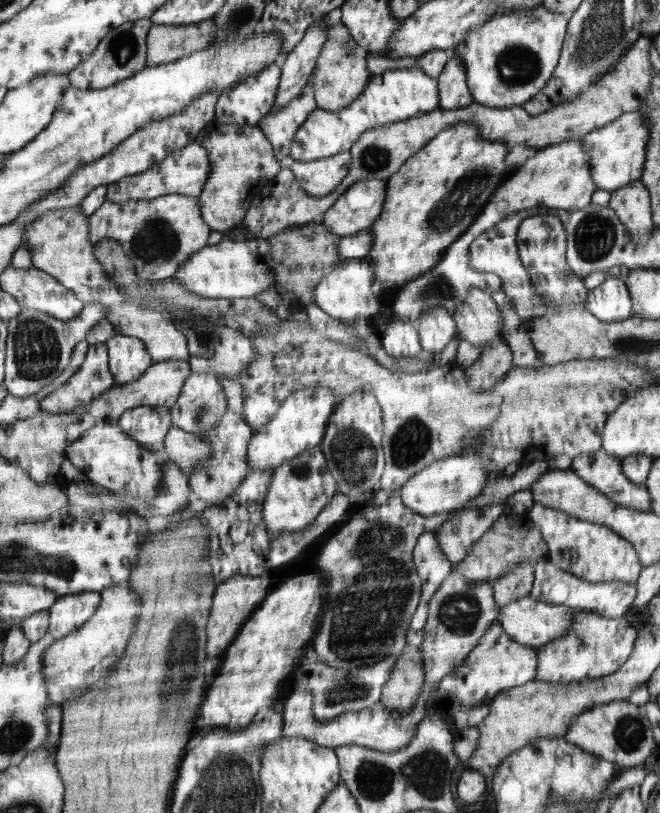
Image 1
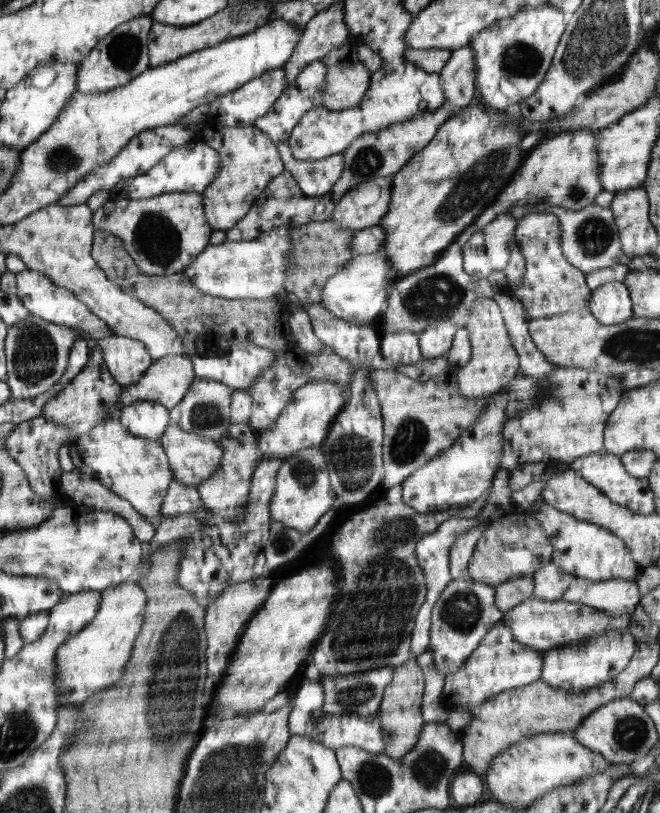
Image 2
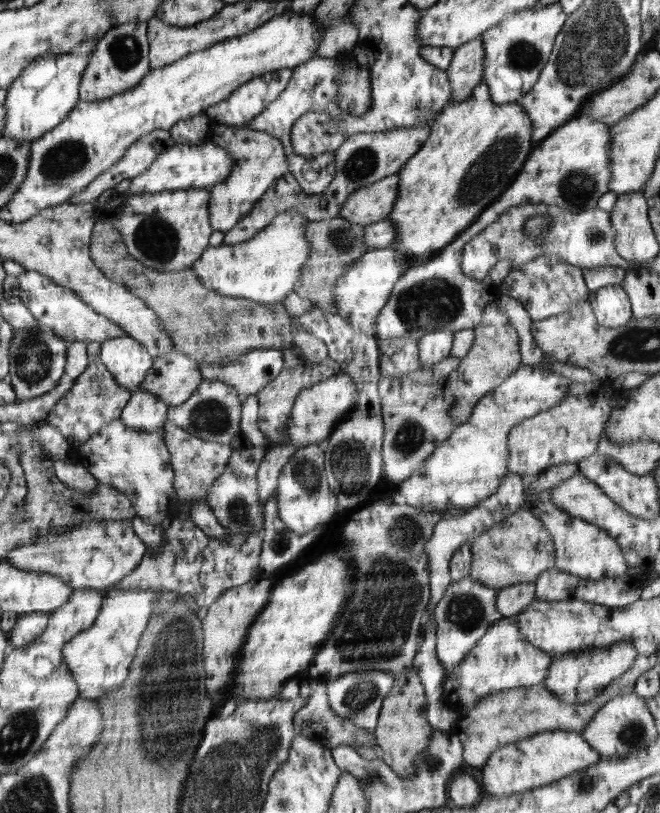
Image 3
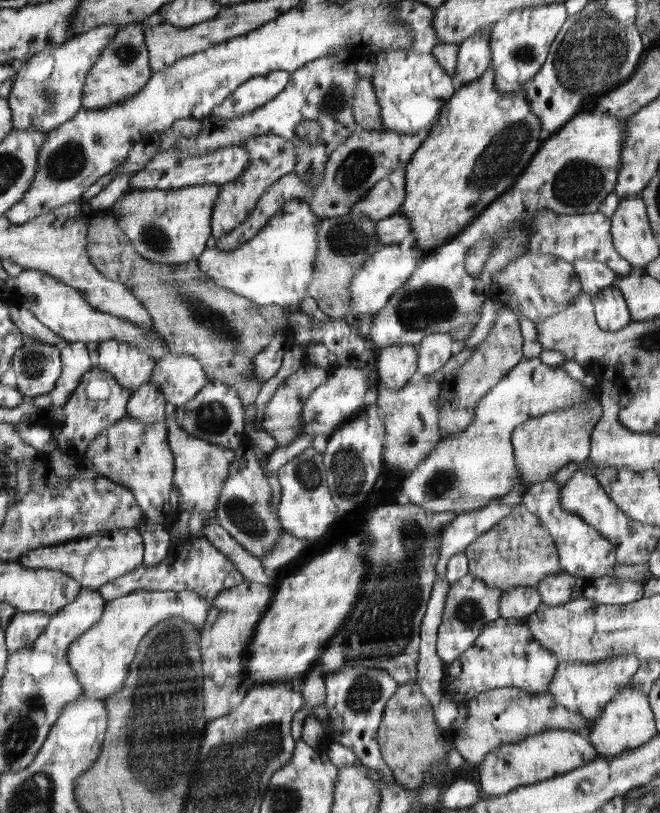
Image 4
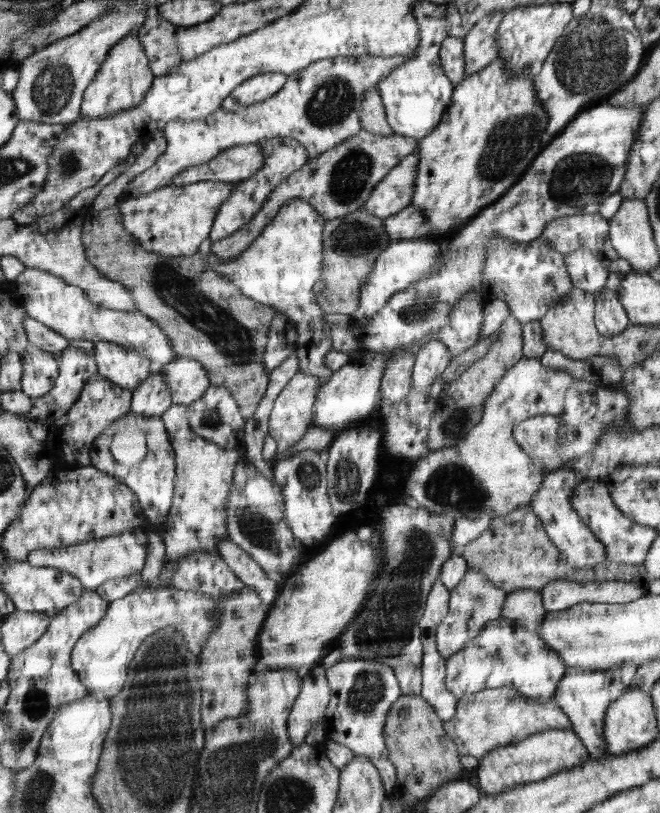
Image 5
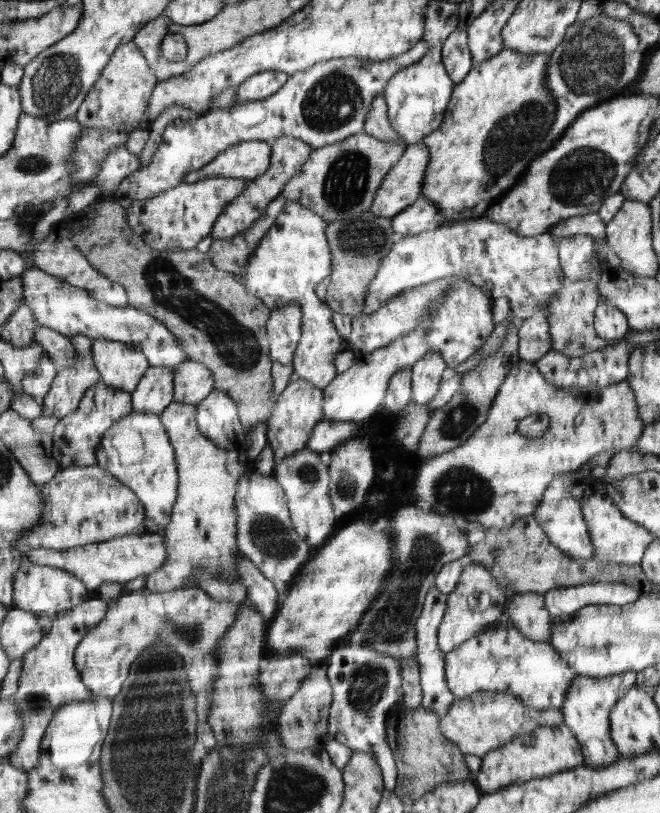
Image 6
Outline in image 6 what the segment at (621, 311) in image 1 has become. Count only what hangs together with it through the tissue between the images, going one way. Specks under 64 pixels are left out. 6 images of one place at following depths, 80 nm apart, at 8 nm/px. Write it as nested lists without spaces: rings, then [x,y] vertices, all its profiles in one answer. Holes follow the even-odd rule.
[[[599,299],[596,304],[592,326],[595,330],[595,335],[605,341],[615,342],[616,340],[621,340],[629,332],[629,327],[627,327],[624,314],[619,312],[614,306],[602,302],[602,299]]]

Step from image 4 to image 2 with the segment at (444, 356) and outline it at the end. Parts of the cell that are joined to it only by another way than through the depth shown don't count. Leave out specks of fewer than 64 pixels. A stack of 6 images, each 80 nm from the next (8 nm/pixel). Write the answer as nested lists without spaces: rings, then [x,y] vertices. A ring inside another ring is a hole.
[[[449,320],[431,323],[423,333],[418,335],[418,347],[423,359],[445,356],[452,346],[452,338],[455,337],[459,327]]]

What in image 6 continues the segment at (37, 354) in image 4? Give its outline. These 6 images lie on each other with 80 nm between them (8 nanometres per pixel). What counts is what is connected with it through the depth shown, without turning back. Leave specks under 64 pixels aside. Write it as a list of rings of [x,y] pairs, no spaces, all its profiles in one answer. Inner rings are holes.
[[[44,353],[35,368],[24,373],[24,377],[20,380],[21,390],[36,400],[42,399],[51,388],[57,371],[58,368]]]

